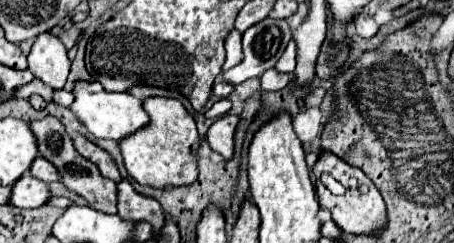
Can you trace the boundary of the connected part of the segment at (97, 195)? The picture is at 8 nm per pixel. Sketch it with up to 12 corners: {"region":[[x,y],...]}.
{"region":[[55,116],[31,122],[39,154],[91,208],[117,214],[117,184]]}

